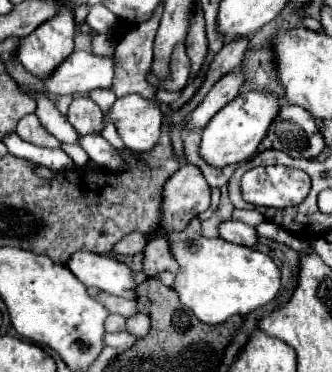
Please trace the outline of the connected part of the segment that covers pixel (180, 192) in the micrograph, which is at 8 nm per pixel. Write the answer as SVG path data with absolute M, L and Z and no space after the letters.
M184 164L166 182L160 224L166 228L166 234L176 234L208 206L210 206L210 186L202 170L194 164Z

